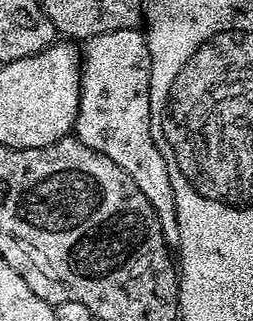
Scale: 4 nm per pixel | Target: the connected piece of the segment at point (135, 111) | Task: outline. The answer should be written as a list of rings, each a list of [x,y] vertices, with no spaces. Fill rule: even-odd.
[[[142,29],[114,30],[86,39],[81,50],[79,115],[75,118],[73,134],[93,148],[93,152],[109,156],[117,168],[125,168],[125,172],[133,176],[133,184],[137,184],[137,188],[145,192],[145,200],[153,204],[168,247],[175,248],[179,244],[177,204],[173,184],[169,184],[169,168],[151,135],[150,83],[151,57]]]

